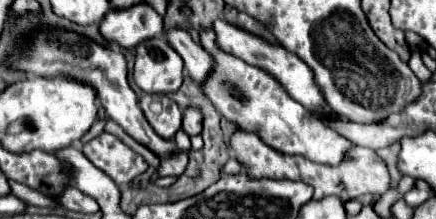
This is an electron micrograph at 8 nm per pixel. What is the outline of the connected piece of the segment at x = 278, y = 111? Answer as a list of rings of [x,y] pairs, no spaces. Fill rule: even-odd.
[[[201,32],[201,44],[203,48],[215,58],[215,72],[207,82],[201,86],[203,92],[209,96],[213,106],[223,114],[227,120],[235,122],[243,130],[257,132],[261,140],[269,146],[273,146],[279,152],[285,154],[303,154],[313,162],[319,164],[339,164],[345,150],[351,148],[351,142],[333,132],[331,128],[317,122],[317,118],[305,110],[299,102],[295,102],[275,78],[271,78],[267,72],[245,64],[243,60],[221,52],[215,46],[215,34]]]

